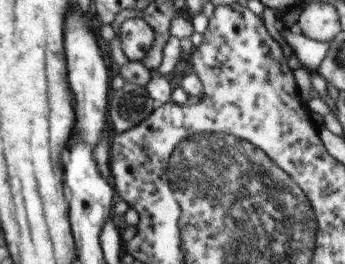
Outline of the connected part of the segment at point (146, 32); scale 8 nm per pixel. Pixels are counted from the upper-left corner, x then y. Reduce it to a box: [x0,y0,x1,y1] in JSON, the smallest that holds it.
[120,16,155,61]

